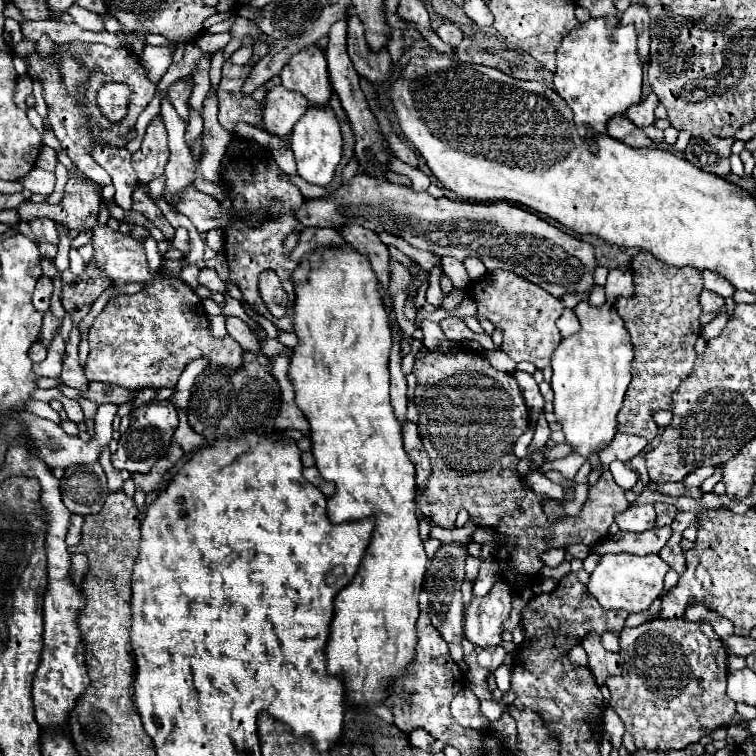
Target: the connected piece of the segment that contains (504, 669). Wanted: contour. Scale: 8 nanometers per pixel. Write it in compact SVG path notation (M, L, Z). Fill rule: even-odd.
M502 664L497 670L496 670L496 684L498 689L500 689L503 693L507 692L511 688L511 666Z

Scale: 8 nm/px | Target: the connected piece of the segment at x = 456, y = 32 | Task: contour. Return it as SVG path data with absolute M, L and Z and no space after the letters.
M443 23L443 25L439 27L437 35L439 35L445 43L449 43L451 47L457 47L457 45L463 41L461 29L459 29L457 25L453 25L453 23Z

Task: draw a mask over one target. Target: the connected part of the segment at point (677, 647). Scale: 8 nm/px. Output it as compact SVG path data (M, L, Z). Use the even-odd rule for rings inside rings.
M657 619L633 629L623 629L619 637L621 657L625 661L623 673L615 679L607 679L611 691L609 705L623 721L625 729L633 735L637 749L669 751L683 749L697 743L703 735L709 735L717 727L731 723L735 713L735 701L725 693L727 679L727 653L723 641L715 635L707 621L681 619Z

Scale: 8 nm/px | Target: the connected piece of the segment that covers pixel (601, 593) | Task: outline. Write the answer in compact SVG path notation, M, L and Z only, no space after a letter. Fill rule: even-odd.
M633 553L603 555L595 571L591 573L587 587L603 609L623 609L627 613L641 613L663 595L663 579L667 571L669 565L659 555L643 555L643 557Z

